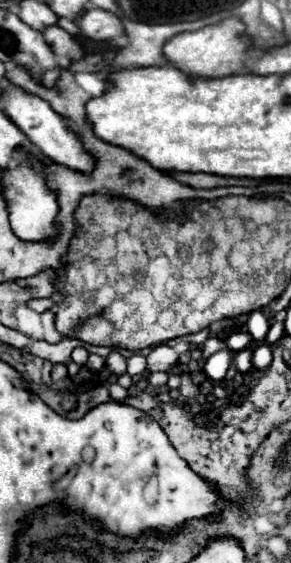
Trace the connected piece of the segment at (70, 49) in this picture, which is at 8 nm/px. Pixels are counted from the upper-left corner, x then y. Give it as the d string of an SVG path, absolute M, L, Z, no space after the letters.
M50 25L42 31L44 41L48 43L48 47L52 47L52 51L60 57L60 59L80 59L82 57L82 49L80 45L74 41L74 37L70 33L66 33L62 27L58 25Z

